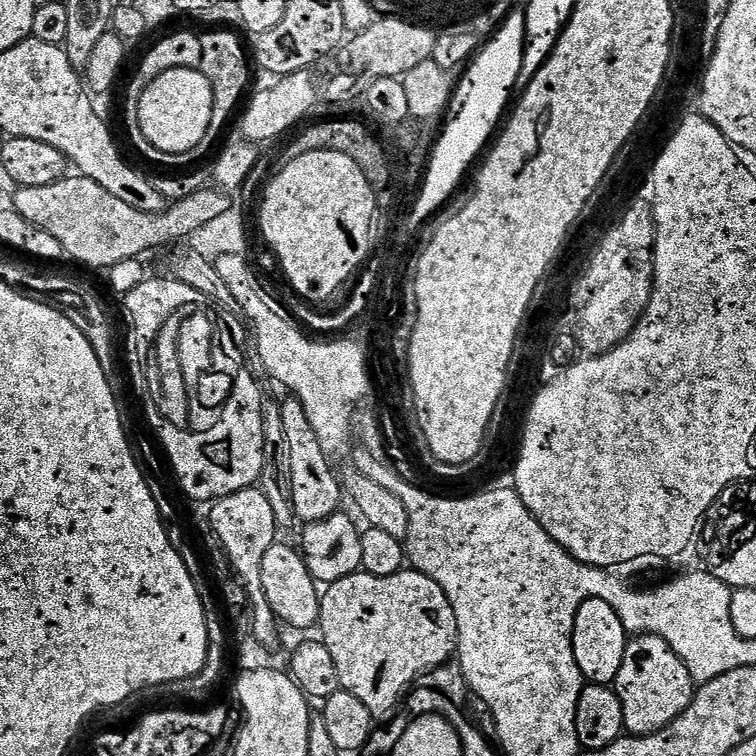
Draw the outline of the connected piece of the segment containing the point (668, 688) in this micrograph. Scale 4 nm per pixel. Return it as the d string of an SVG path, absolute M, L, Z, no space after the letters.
M636 634L625 643L620 665L614 670L614 696L620 705L624 732L629 736L645 736L664 728L684 712L694 695L694 681L686 666L657 636Z

